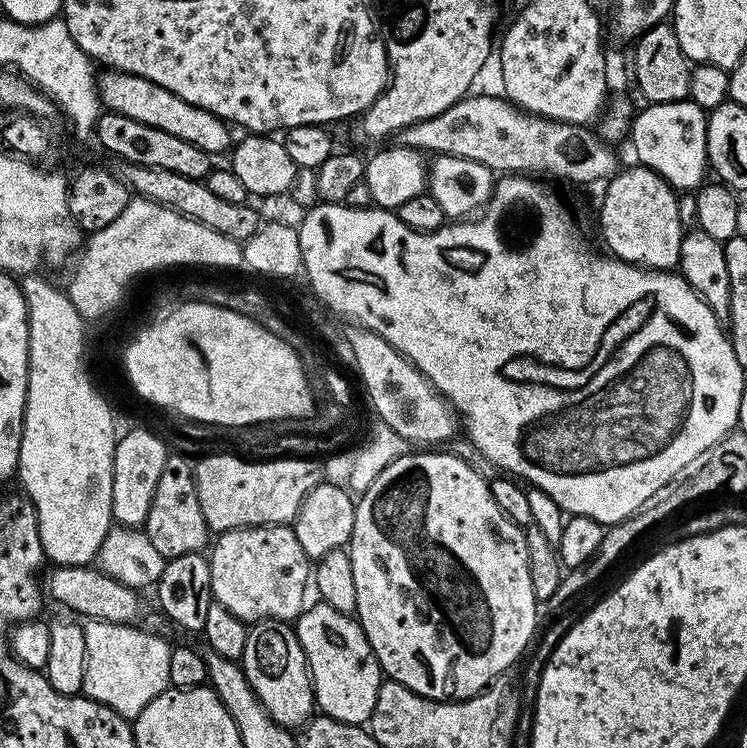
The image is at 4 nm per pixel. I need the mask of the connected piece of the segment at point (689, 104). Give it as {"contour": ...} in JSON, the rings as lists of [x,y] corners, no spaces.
{"contour":[[[691,99],[648,104],[644,108],[633,117],[630,133],[630,144],[634,146],[636,160],[645,168],[656,171],[677,191],[699,189],[710,166],[706,146],[708,120],[705,109],[698,107]]]}

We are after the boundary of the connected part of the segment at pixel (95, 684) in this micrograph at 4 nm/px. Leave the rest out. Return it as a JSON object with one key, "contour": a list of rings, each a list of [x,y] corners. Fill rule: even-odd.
{"contour":[[[93,620],[84,624],[86,634],[86,678],[84,692],[99,704],[110,706],[125,718],[135,718],[154,697],[169,687],[170,654],[172,648],[155,631],[130,624],[107,624],[105,620]]]}

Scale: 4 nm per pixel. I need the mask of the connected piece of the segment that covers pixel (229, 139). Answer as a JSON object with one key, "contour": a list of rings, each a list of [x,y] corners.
{"contour":[[[104,70],[99,73],[98,87],[100,103],[107,111],[154,126],[154,130],[166,130],[166,134],[174,134],[174,138],[182,138],[182,142],[191,142],[193,146],[198,146],[198,150],[209,154],[227,153],[233,143],[234,136],[228,133],[229,125],[219,116],[178,98],[178,94],[170,94],[170,90],[166,90],[166,86],[158,86],[158,82],[138,78],[129,72]]]}

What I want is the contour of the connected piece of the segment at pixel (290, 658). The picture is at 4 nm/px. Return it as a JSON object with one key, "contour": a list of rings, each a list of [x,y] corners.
{"contour":[[[283,620],[255,621],[248,629],[242,667],[254,694],[258,694],[262,706],[276,724],[296,730],[312,719],[312,677],[308,675],[308,663],[291,623]]]}

